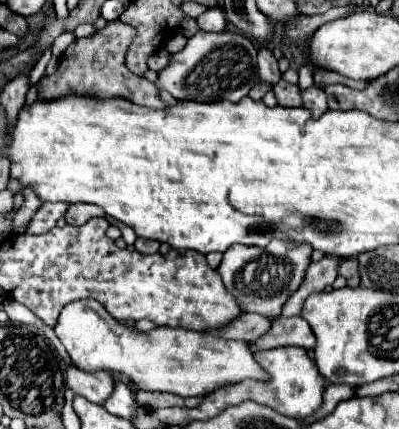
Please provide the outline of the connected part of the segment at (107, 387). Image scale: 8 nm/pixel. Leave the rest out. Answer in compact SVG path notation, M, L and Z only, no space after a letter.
M68 365L64 371L66 385L80 397L102 405L114 389L114 377L112 373L86 373L82 369L74 369L74 365Z

